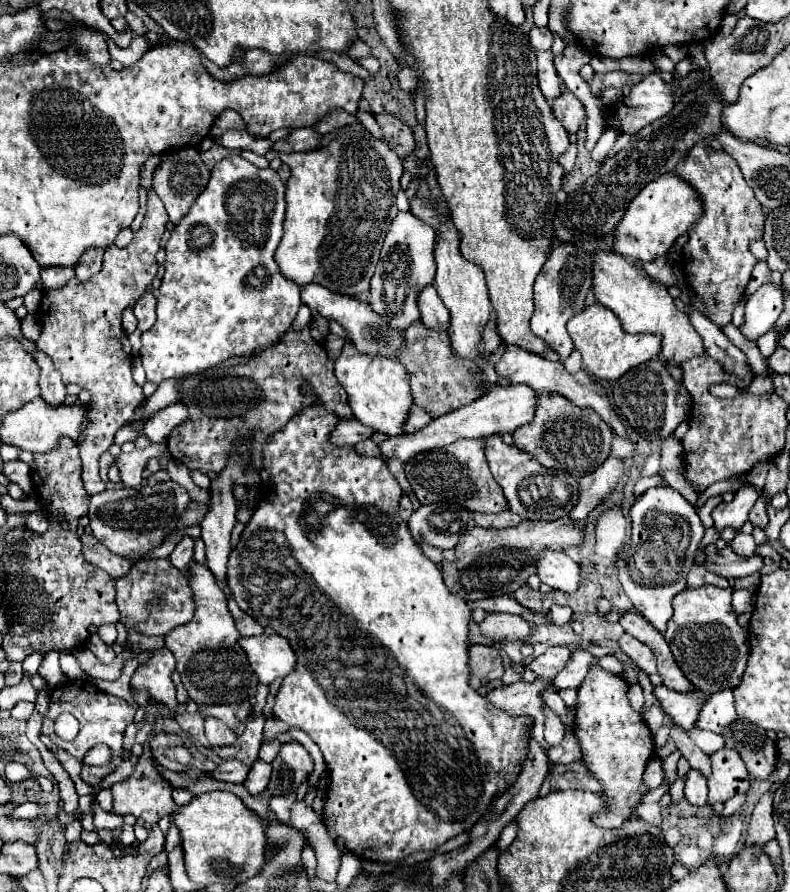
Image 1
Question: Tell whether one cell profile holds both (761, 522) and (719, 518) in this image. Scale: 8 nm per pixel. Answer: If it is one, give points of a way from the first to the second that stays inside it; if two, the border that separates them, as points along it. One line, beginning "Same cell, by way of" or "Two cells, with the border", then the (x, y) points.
Two cells, with the border (748, 520), (748, 515), (751, 511), (751, 508), (755, 505), (755, 502), (761, 496)

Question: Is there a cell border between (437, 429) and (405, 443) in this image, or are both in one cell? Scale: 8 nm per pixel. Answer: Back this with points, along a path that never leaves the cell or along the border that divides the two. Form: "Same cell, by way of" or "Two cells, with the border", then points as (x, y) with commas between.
Same cell, by way of (435, 438)

